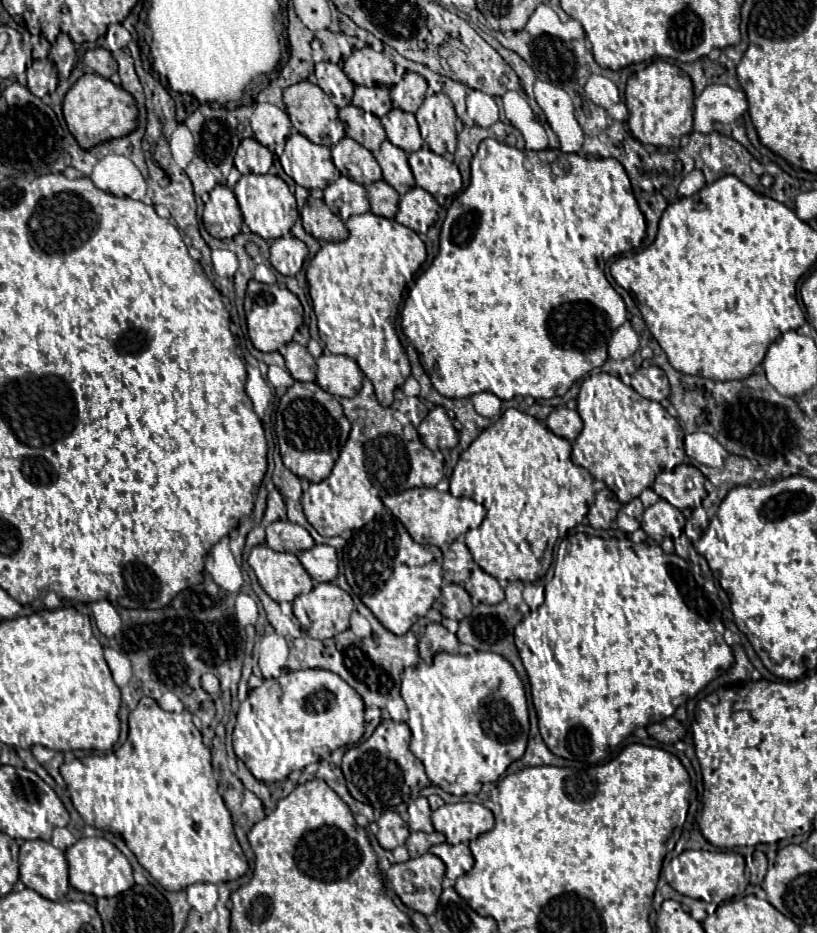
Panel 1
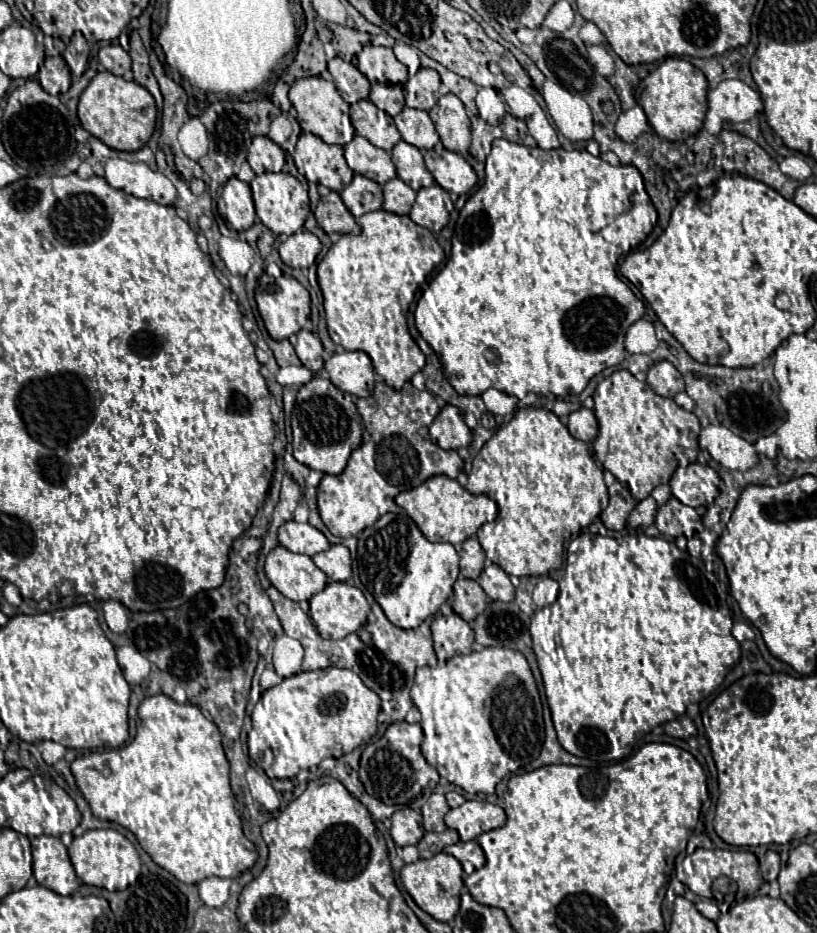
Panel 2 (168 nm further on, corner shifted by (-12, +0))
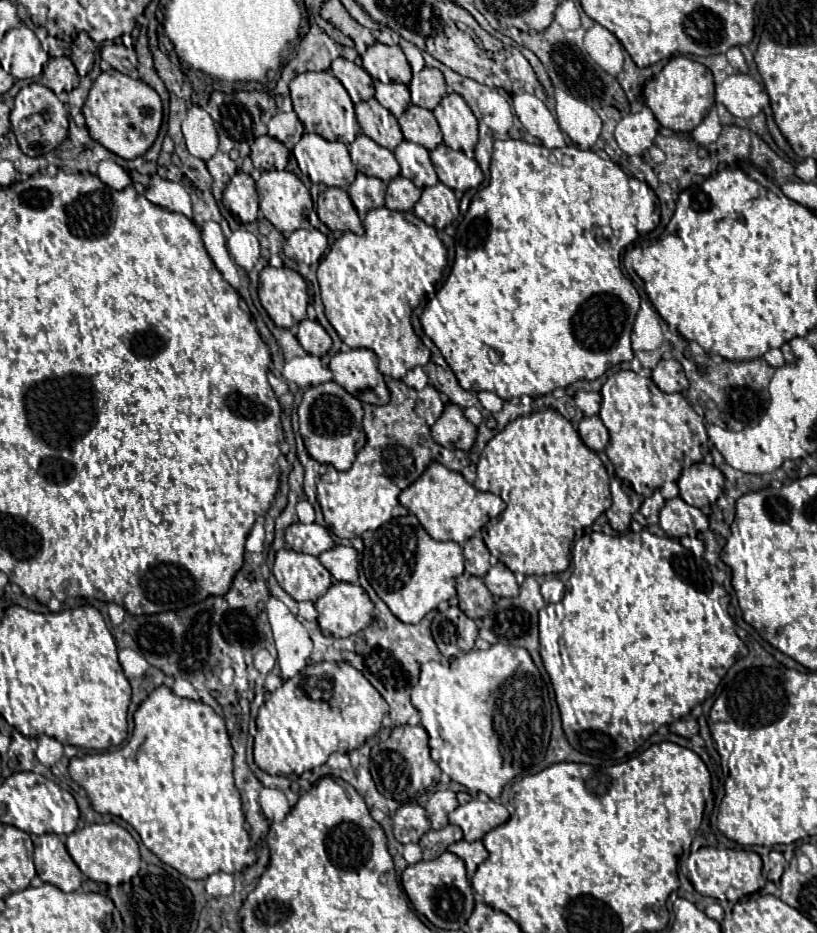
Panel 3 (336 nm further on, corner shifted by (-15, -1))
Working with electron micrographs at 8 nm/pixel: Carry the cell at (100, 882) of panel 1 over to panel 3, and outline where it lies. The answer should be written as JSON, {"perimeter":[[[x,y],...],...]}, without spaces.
{"perimeter":[[[115,822],[91,824],[91,826],[85,826],[83,830],[75,830],[67,838],[65,846],[67,846],[73,862],[79,866],[79,870],[89,880],[103,882],[103,884],[109,884],[109,886],[117,886],[117,884],[129,882],[139,872],[139,864],[141,864],[139,846],[133,840],[133,836]]]}

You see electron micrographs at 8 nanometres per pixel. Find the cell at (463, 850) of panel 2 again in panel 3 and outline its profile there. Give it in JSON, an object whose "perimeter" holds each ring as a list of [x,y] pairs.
{"perimeter":[[[467,840],[455,842],[455,844],[449,846],[449,852],[457,854],[457,856],[465,862],[467,878],[469,878],[469,880],[473,878],[477,866],[489,856],[489,852],[487,852],[487,848],[483,846],[481,840],[477,840],[477,842],[467,842]]]}

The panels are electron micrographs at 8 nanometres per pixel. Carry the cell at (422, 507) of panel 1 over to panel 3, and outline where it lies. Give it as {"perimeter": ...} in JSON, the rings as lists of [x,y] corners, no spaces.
{"perimeter":[[[433,462],[417,482],[405,488],[399,494],[399,502],[419,518],[421,526],[427,530],[427,534],[431,534],[431,538],[441,542],[453,540],[457,544],[467,542],[491,520],[491,516],[498,518],[506,507],[499,496],[479,492],[475,486],[467,484],[459,472],[447,470],[439,462]]]}

